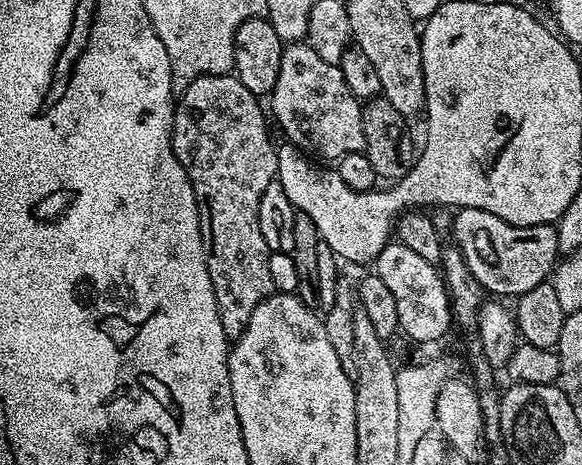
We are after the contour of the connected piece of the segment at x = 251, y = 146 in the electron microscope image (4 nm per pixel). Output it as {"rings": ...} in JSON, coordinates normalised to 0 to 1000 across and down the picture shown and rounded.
{"rings":[[[356,157],[314,191],[296,247],[296,323],[333,402],[344,447],[344,488],[351,495],[359,542],[357,581],[368,609],[375,677],[381,686],[381,712],[388,712],[393,729],[409,727],[416,712],[423,712],[423,695],[430,695],[436,660],[443,660],[443,652],[455,647],[469,628],[462,540],[457,514],[450,514],[450,495],[443,490],[443,437],[450,430],[450,411],[474,387],[478,342],[476,314],[467,312],[467,295],[460,288],[462,262],[447,226],[443,211],[423,196],[405,163]]]}

